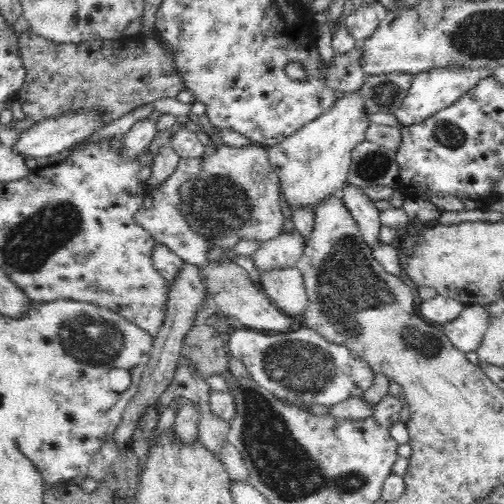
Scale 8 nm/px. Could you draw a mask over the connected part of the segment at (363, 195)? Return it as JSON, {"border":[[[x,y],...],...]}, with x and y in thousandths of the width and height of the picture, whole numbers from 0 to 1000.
{"border":[[[694,359],[679,371],[677,399],[688,419],[708,440],[714,462],[730,488],[750,476],[758,419],[750,417],[746,399],[722,379],[722,371]]]}

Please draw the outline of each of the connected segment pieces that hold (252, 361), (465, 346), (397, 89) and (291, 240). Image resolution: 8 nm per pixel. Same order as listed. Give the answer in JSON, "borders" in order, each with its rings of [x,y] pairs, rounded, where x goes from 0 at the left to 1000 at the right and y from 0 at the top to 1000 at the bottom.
{"borders":[[[[464,643],[454,665],[452,700],[478,714],[500,750],[516,766],[534,774],[552,796],[567,796],[603,810],[619,802],[657,808],[694,790],[714,790],[722,778],[730,778],[746,762],[742,754],[746,754],[748,738],[730,726],[730,718],[706,710],[690,688],[653,677],[611,645],[595,647],[591,655],[522,659]]],[[[923,605],[919,617],[897,637],[881,643],[889,671],[909,692],[944,696],[976,647],[976,613],[970,605]]],[[[810,141],[732,149],[724,167],[708,181],[718,196],[720,218],[730,226],[778,226],[810,190],[821,151],[821,145]]],[[[583,464],[558,466],[548,478],[534,478],[516,488],[500,508],[504,536],[524,548],[544,536],[567,536],[583,532],[597,514],[601,502],[603,478],[595,466]]]]}

